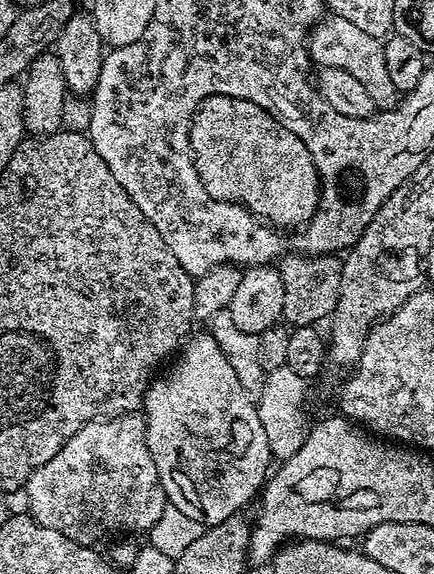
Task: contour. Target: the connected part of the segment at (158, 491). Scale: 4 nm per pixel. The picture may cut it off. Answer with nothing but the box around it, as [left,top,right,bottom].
[23,413,167,545]

